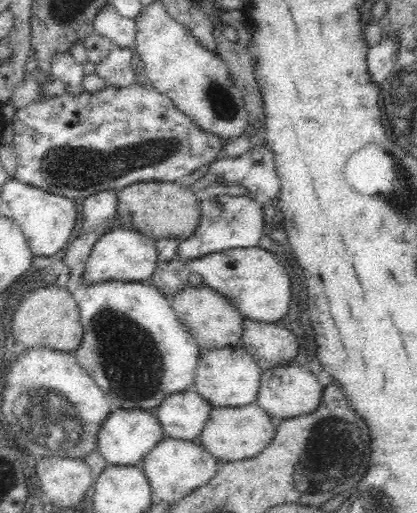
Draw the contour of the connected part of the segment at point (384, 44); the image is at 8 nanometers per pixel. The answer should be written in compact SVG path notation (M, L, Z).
M392 36L382 38L366 53L366 70L377 88L381 88L384 81L389 78L394 61L396 61L396 40Z

